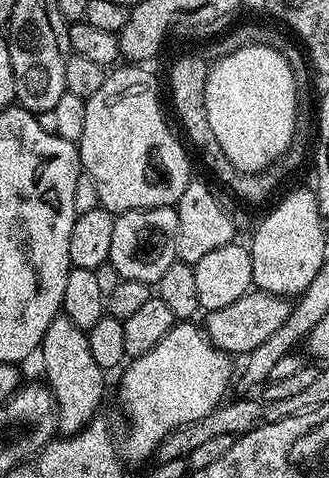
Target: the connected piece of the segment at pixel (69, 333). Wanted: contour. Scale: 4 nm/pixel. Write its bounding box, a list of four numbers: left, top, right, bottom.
[38,315,105,436]

